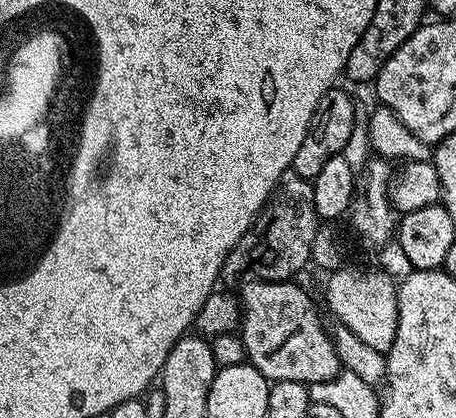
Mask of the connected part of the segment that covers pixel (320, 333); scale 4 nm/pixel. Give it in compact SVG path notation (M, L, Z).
M296 281L288 282L246 282L240 287L241 324L239 333L248 365L253 366L270 383L291 380L292 382L327 382L341 374L343 367L335 352L330 331L325 330L321 318L317 315L317 306Z

